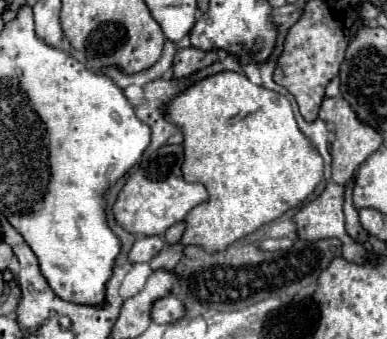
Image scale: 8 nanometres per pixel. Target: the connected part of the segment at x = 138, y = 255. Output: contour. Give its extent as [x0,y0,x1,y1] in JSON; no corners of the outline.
[129,236,165,262]

